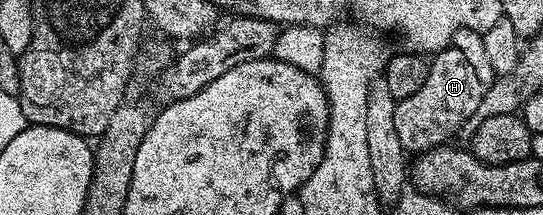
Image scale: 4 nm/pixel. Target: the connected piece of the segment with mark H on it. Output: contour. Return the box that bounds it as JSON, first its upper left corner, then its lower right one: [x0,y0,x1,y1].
[393,46,485,154]

